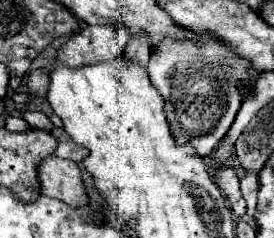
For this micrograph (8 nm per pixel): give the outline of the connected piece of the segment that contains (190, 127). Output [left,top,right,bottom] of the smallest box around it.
[148,36,252,156]

